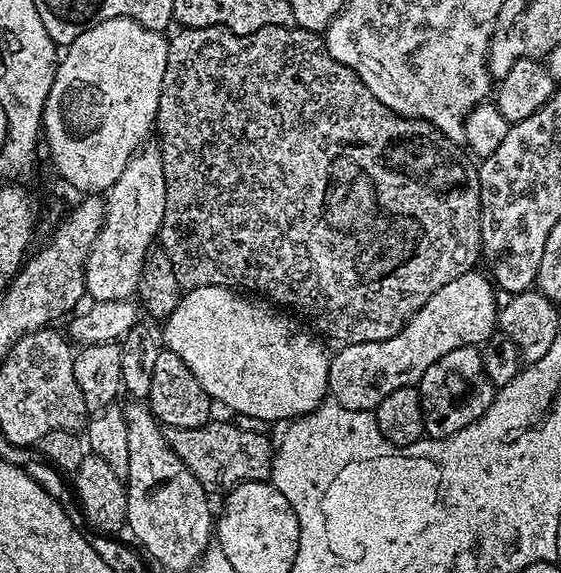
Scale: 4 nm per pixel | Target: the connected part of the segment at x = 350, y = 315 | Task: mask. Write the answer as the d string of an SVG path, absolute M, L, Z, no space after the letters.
M293 24L269 25L268 27L260 27L260 31L252 31L251 33L233 33L232 30L223 29L220 25L209 25L199 29L182 27L177 31L179 33L175 37L169 38L168 63L164 67L164 79L160 87L156 137L158 133L157 140L162 147L164 183L166 184L166 206L160 230L160 248L166 252L168 259L172 259L172 268L176 270L176 279L181 283L183 290L208 287L209 285L224 285L227 289L249 291L251 294L261 295L263 298L271 297L271 299L266 299L273 302L275 306L285 307L287 310L295 309L295 311L290 310L295 314L303 313L315 325L313 328L323 338L331 337L332 340L338 341L337 343L342 345L355 345L356 343L372 343L373 341L392 339L392 335L399 333L416 315L416 311L420 311L420 307L424 307L424 303L428 303L428 299L432 299L432 295L436 295L436 291L440 291L440 287L445 287L447 283L452 283L452 279L471 272L477 266L474 265L477 261L479 264L482 257L482 204L480 203L478 165L472 160L471 154L455 138L446 137L435 125L430 125L418 117L400 117L388 107L384 107L384 103L380 103L380 99L376 99L376 95L372 95L372 91L368 91L368 87L364 87L364 83L353 69L344 67L344 63L332 59L332 55L326 49L325 40L319 34L307 29L299 29Z

